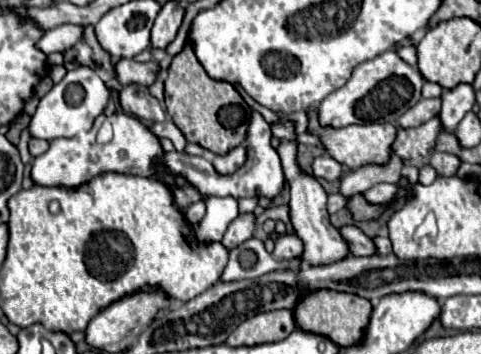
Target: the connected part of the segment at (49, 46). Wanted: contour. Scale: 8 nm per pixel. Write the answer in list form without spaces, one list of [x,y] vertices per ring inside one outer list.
[[[67,23],[59,25],[41,37],[37,47],[47,55],[49,53],[65,53],[79,43],[81,29],[83,27],[79,27],[79,25],[67,25]]]

